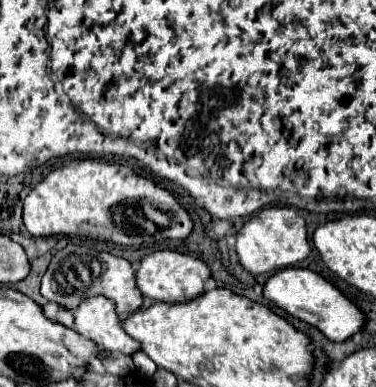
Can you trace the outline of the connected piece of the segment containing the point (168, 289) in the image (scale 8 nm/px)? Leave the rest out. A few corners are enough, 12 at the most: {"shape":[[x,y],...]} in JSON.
{"shape":[[175,251],[141,261],[137,285],[161,303],[193,301],[211,277],[207,263]]}

